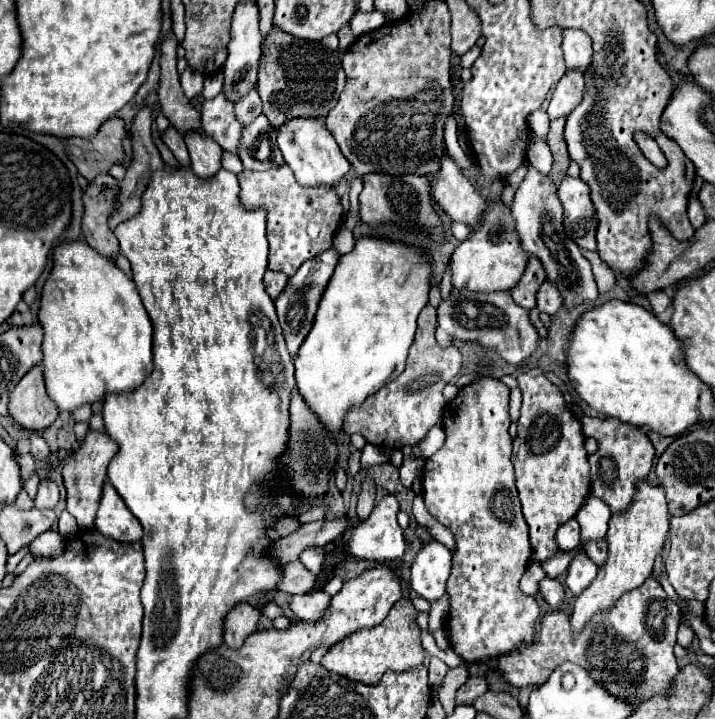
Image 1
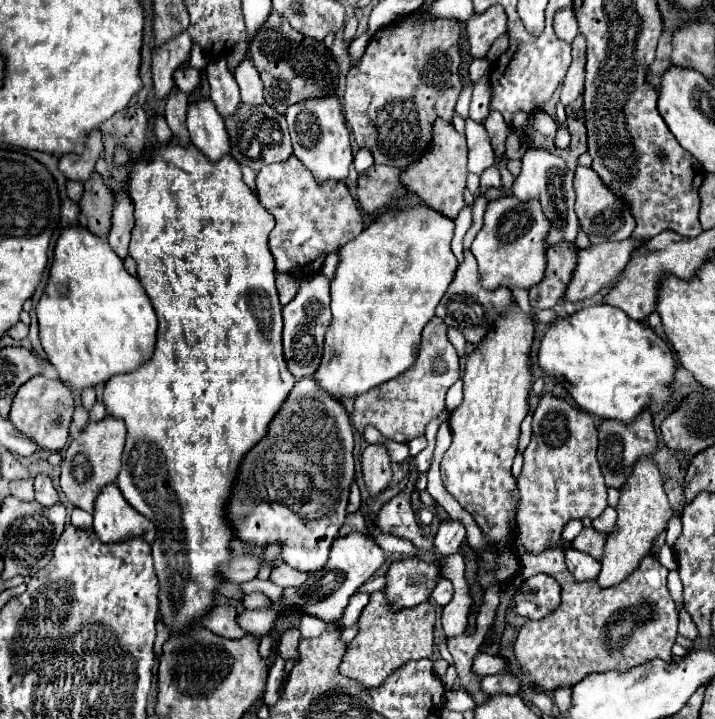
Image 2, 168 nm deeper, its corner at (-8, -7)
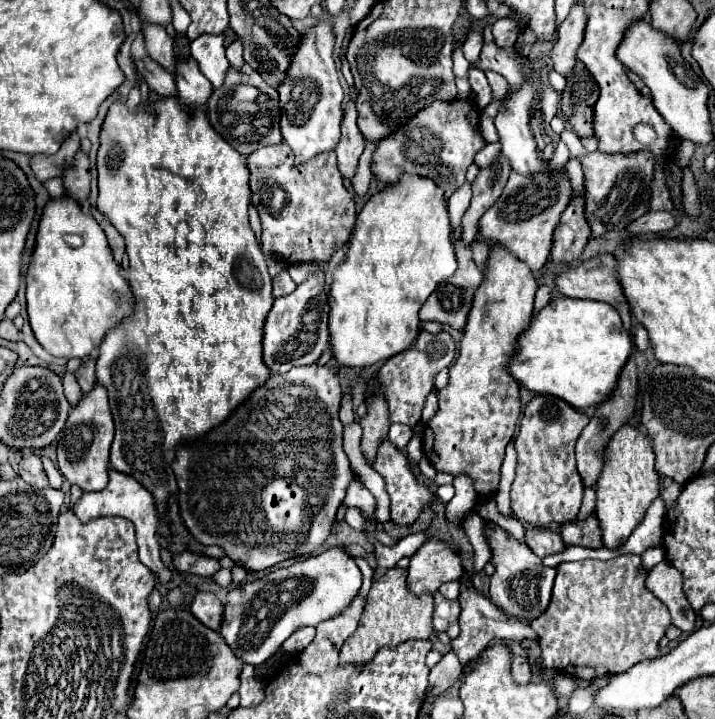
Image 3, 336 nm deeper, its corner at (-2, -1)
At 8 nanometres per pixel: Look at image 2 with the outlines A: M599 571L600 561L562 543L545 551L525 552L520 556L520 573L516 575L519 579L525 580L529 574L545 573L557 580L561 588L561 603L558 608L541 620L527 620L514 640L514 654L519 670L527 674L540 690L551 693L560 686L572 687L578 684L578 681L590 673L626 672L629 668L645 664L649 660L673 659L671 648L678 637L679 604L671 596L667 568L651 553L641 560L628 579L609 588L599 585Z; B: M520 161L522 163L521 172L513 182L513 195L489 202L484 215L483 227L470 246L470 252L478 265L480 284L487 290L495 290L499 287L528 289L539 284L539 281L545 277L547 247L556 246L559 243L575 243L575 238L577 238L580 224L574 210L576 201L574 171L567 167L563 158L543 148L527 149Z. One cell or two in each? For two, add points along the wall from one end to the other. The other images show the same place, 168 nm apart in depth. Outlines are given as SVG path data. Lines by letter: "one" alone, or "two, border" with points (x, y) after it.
A: two, border (565, 545), (563, 560), (566, 569), (580, 581), (596, 579)
B: two, border (513, 195), (525, 201), (535, 198), (540, 204), (549, 220), (545, 236), (547, 246)

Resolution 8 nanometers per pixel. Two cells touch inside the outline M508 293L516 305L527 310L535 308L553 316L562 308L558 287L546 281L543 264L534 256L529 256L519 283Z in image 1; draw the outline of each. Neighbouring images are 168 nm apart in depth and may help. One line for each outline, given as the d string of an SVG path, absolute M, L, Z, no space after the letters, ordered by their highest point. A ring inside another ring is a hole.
M529 256L527 266L525 266L519 283L508 293L510 293L516 305L531 310L536 307L537 290L545 281L546 274L543 264L541 264L537 257Z
M545 281L539 287L536 293L536 307L539 313L548 313L553 316L562 308L562 297L558 291L558 287Z

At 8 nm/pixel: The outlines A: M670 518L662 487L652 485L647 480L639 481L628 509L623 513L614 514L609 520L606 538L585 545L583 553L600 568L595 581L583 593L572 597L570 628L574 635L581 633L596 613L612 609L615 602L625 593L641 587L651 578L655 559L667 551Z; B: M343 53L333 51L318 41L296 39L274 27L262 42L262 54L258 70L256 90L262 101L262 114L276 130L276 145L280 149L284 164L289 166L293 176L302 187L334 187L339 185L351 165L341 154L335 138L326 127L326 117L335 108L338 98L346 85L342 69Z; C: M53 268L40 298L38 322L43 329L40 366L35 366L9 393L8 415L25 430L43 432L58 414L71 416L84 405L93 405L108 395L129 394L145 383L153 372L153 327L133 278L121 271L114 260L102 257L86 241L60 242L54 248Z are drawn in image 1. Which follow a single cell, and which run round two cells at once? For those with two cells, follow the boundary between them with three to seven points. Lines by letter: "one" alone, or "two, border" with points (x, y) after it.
A: two, border (605, 538), (607, 556), (601, 567)
B: two, border (324, 120), (316, 117), (298, 117), (287, 121), (275, 129)
C: two, border (41, 365), (44, 371), (43, 379), (46, 395), (60, 413)

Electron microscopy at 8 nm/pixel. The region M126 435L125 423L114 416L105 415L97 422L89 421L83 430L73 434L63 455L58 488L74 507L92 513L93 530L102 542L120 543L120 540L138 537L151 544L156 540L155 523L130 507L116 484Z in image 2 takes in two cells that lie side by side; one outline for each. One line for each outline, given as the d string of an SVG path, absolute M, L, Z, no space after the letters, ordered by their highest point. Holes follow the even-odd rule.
M105 415L102 420L88 422L83 430L73 434L73 440L63 455L61 476L58 485L68 501L86 512L93 513L94 503L101 490L108 484L116 483L119 475L125 437L127 435L123 420Z
M116 483L105 486L97 496L92 527L98 539L107 544L132 537L145 539L150 544L156 540L155 523L126 503Z

